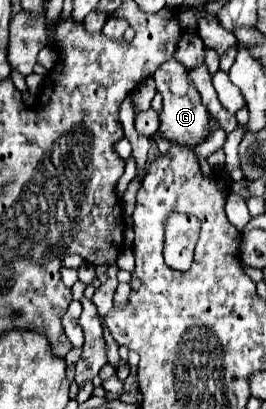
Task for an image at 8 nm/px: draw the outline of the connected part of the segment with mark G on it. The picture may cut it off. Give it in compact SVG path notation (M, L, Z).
M172 58L166 64L162 64L152 78L156 82L158 92L164 98L164 110L160 114L158 136L162 136L170 144L176 144L182 148L196 148L198 144L204 144L210 134L210 112L202 104L198 90L192 86L192 82L188 78L188 70L178 60Z

